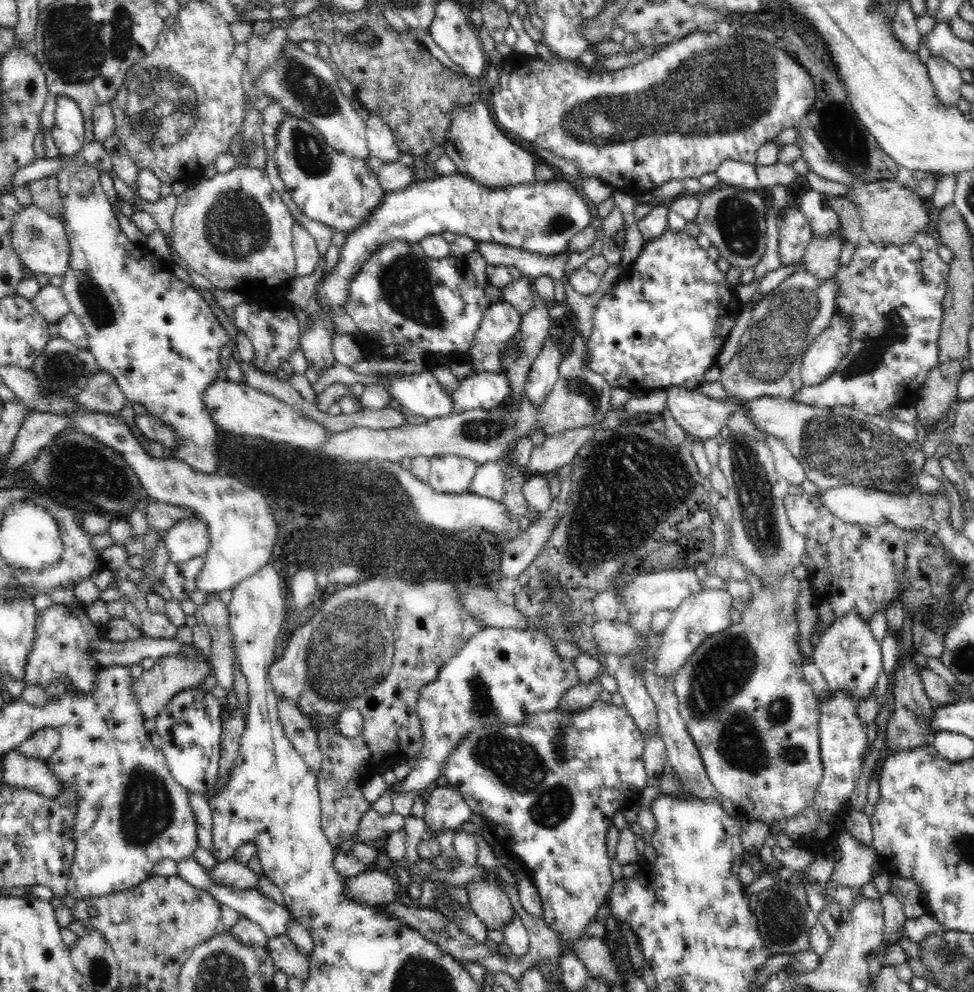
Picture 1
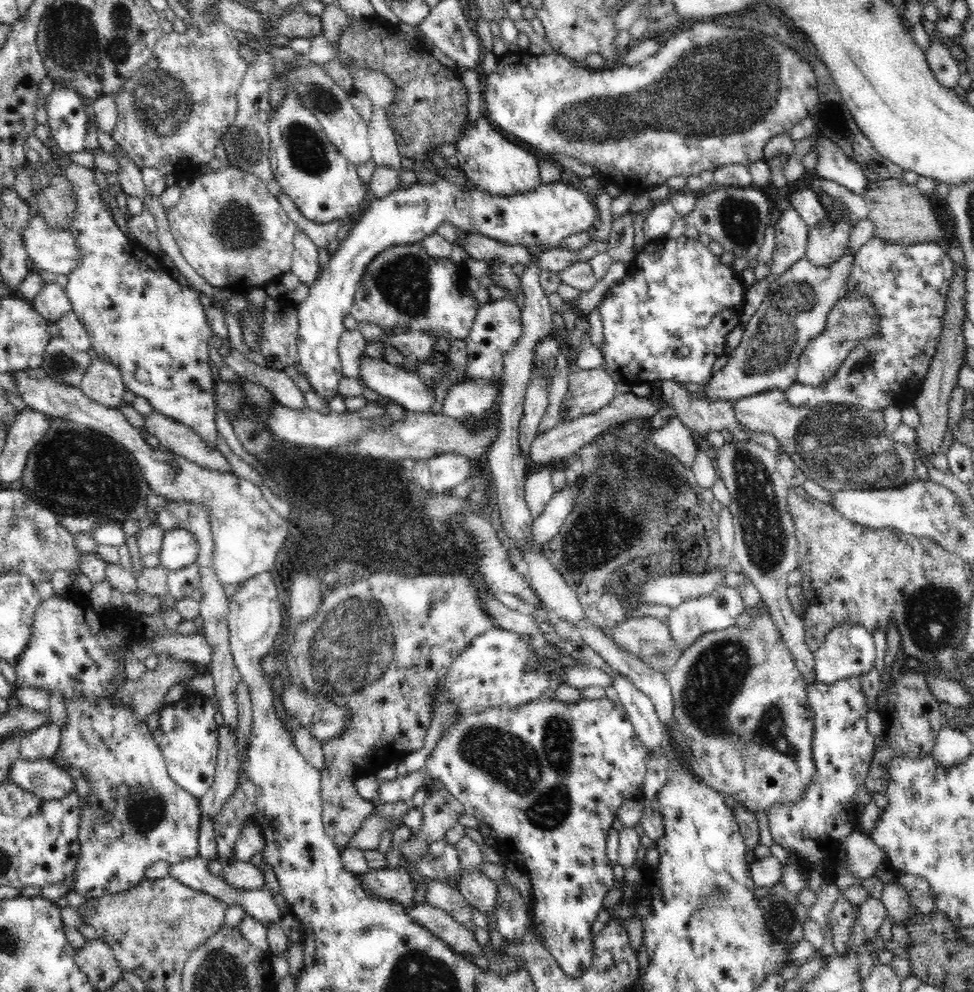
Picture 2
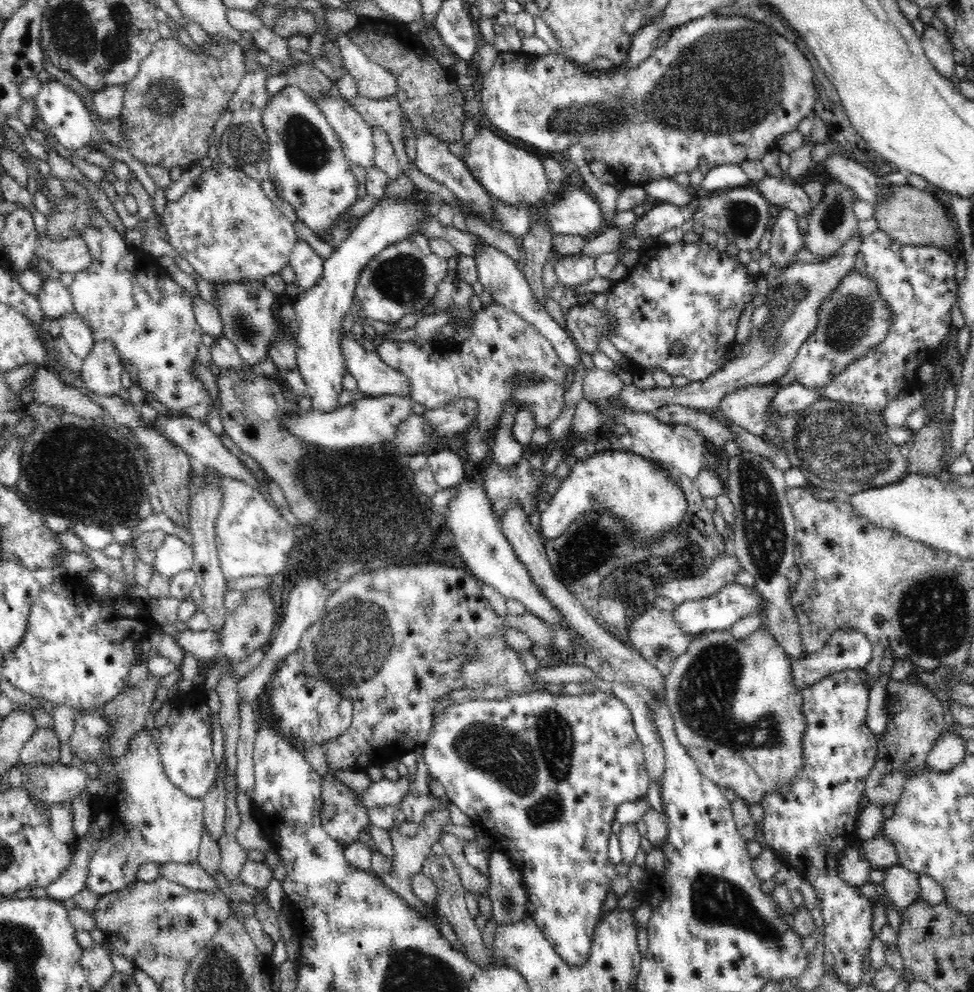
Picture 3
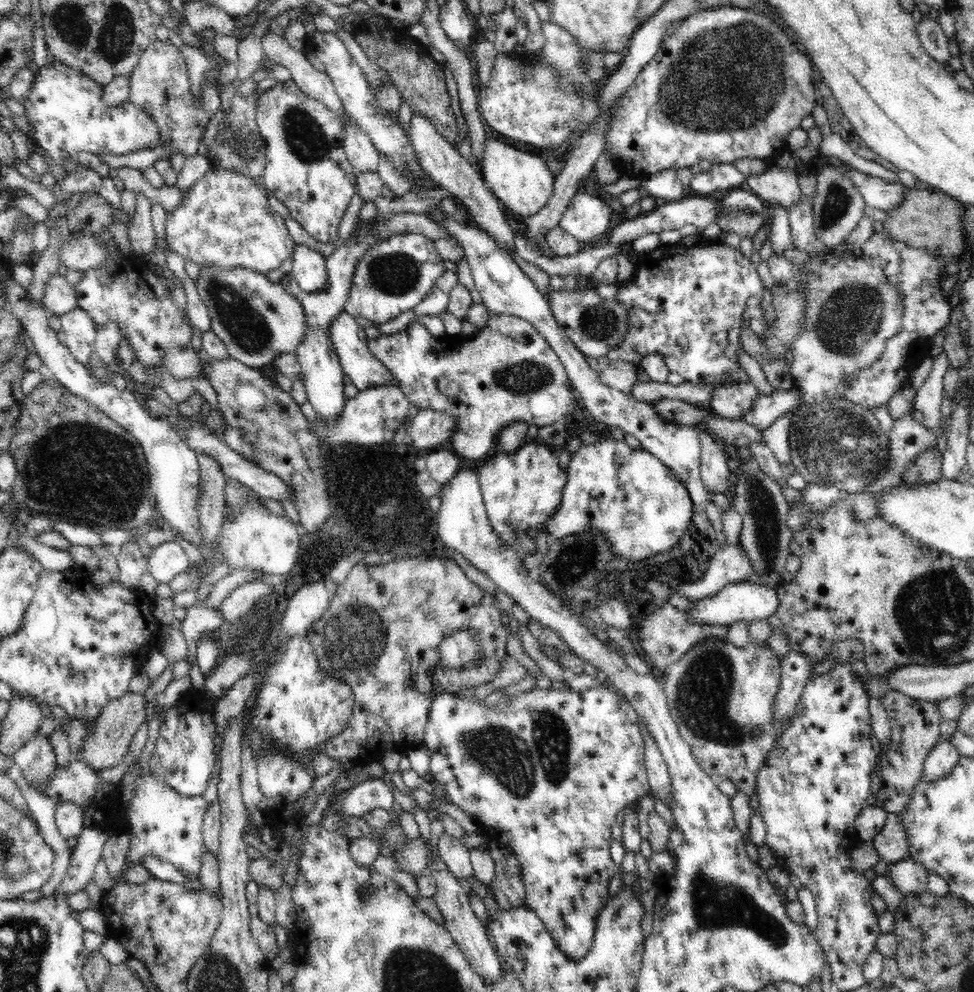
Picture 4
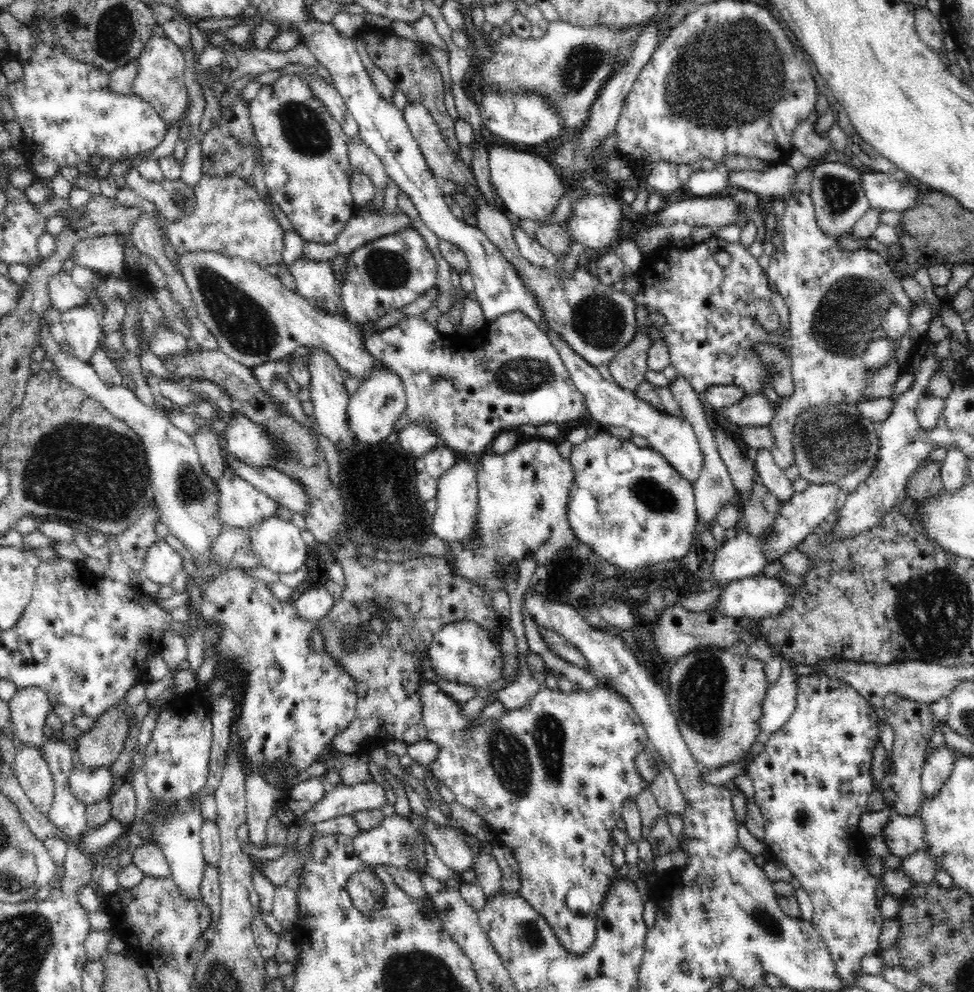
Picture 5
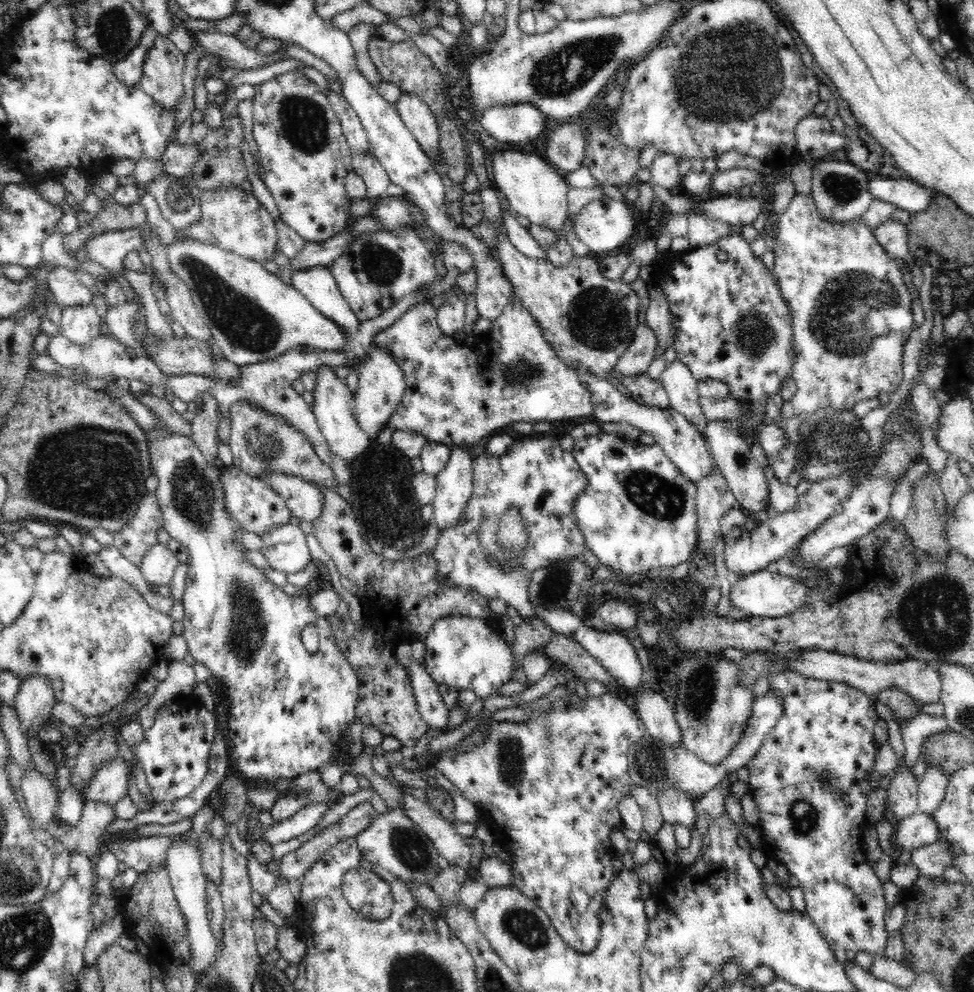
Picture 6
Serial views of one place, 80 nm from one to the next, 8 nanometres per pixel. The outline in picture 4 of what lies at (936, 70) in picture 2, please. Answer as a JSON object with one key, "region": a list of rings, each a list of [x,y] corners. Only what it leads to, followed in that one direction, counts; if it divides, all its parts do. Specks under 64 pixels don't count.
{"region":[[[929,14],[922,16],[917,26],[917,33],[922,46],[926,52],[930,53],[930,56],[933,56],[942,67],[949,64],[948,61],[951,56],[948,51],[949,38],[940,26],[939,21],[934,20]]]}

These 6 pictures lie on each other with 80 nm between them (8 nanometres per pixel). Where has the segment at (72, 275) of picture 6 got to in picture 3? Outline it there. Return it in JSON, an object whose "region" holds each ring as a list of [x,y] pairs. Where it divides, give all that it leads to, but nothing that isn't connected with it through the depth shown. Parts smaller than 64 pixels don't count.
{"region":[[[46,279],[37,297],[48,321],[59,319],[75,310],[70,289],[60,279]]]}

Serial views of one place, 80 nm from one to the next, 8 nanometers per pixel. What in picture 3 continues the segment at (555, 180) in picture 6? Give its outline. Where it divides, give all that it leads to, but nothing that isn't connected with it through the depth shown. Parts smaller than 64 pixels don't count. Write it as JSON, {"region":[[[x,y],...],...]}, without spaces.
{"region":[[[485,124],[477,128],[476,135],[468,144],[463,145],[464,154],[461,157],[466,161],[466,168],[470,169],[470,174],[494,199],[510,206],[538,206],[544,200],[544,196],[552,191],[544,172],[542,156],[504,141],[502,136]]]}

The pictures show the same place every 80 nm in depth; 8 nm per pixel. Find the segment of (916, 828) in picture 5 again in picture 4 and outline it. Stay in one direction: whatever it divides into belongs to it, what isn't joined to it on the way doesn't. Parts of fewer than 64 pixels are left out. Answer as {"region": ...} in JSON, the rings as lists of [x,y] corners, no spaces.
{"region":[[[888,813],[886,825],[874,841],[874,847],[881,859],[893,865],[909,856],[907,829],[898,813]]]}

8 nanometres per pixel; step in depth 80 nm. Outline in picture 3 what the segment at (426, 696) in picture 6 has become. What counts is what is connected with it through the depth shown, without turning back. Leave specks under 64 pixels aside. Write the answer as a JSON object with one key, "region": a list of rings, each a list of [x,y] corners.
{"region":[[[596,688],[593,693],[569,695],[560,693],[554,695],[550,691],[534,691],[523,695],[512,695],[507,699],[498,700],[466,700],[461,704],[454,702],[448,705],[439,715],[434,715],[433,727],[422,747],[424,761],[428,774],[440,780],[451,803],[468,815],[474,824],[490,830],[498,836],[498,845],[504,849],[513,862],[520,866],[522,882],[527,892],[527,912],[534,918],[554,951],[560,955],[562,962],[570,967],[581,967],[587,963],[588,955],[593,944],[595,929],[602,917],[602,906],[606,894],[610,892],[612,880],[619,875],[615,865],[609,858],[609,839],[611,827],[620,804],[645,799],[649,788],[649,774],[646,770],[643,744],[635,731],[632,711],[618,699],[616,695],[608,695]]]}

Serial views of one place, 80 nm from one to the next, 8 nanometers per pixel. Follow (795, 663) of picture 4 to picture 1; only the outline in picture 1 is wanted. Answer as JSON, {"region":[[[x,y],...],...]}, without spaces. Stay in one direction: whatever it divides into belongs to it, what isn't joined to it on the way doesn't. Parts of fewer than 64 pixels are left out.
{"region":[[[856,612],[836,618],[820,634],[811,660],[820,669],[832,691],[846,691],[854,695],[858,702],[867,699],[875,690],[878,674],[882,670],[881,646],[874,639],[869,623],[857,616]]]}

